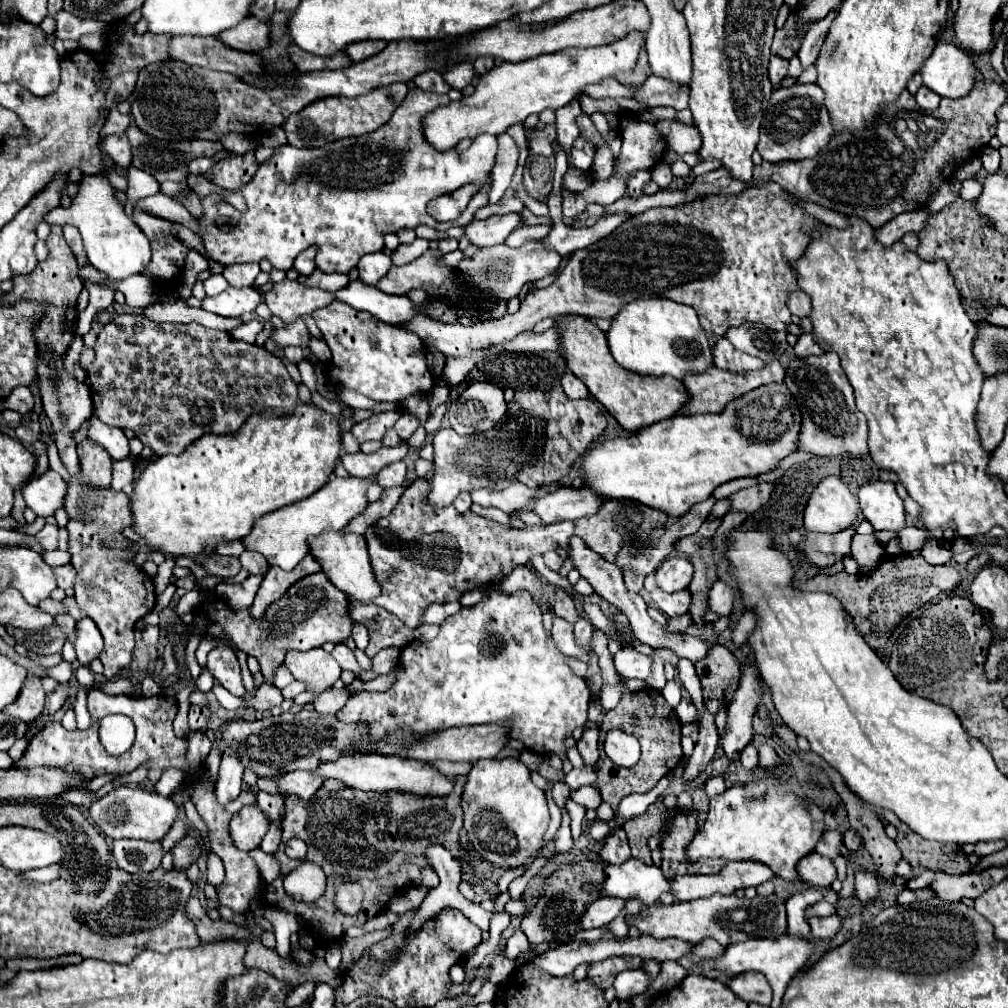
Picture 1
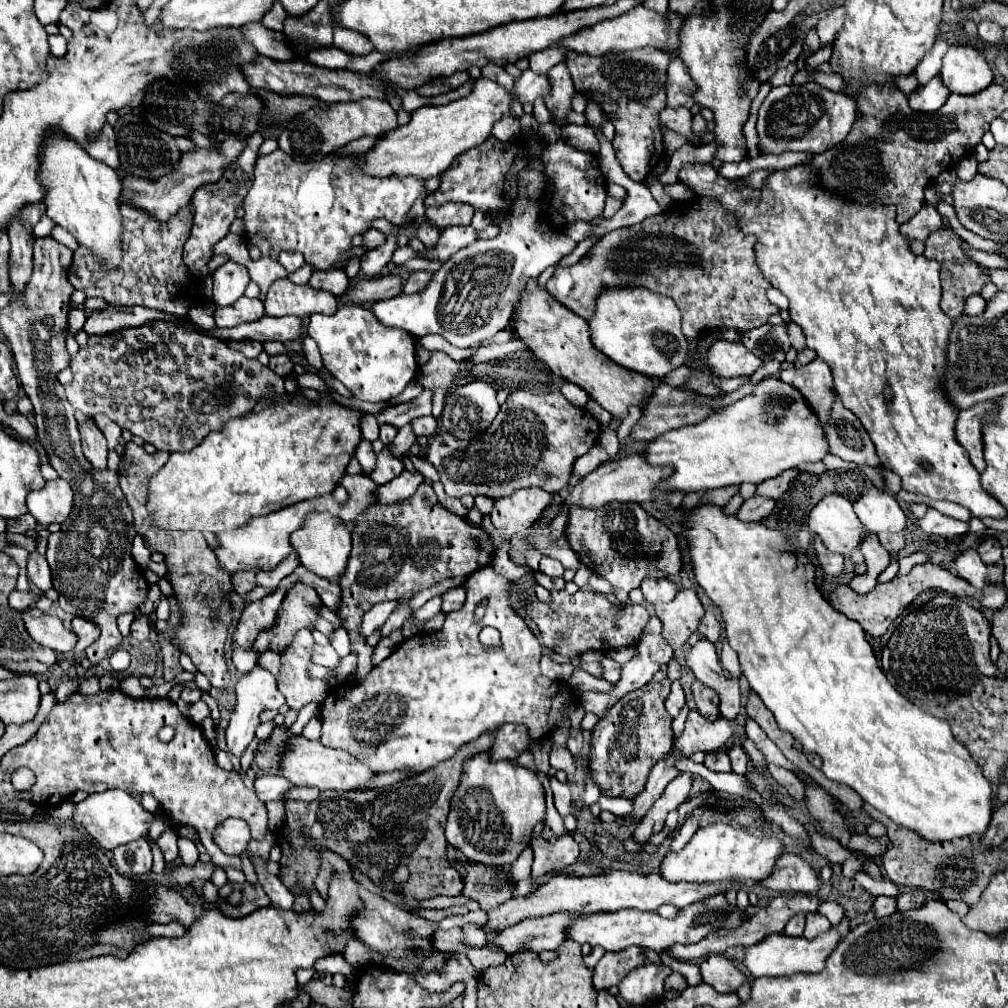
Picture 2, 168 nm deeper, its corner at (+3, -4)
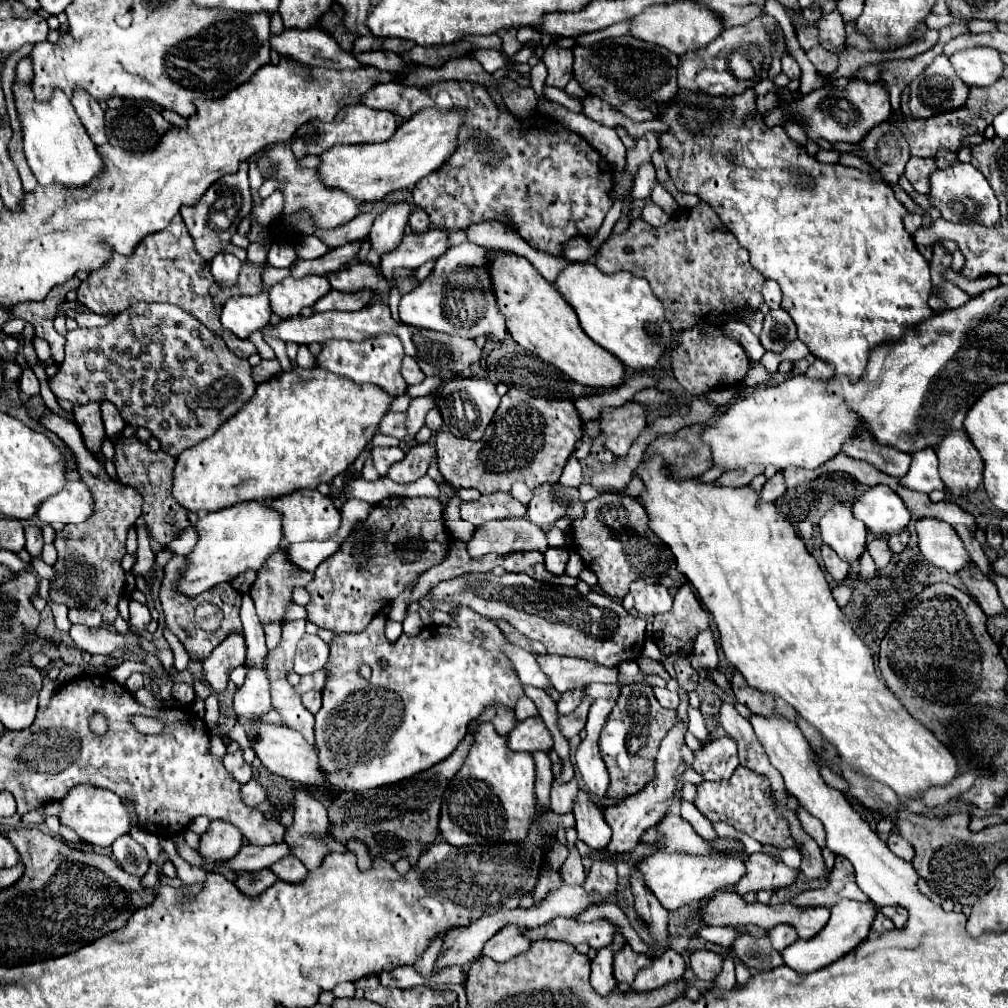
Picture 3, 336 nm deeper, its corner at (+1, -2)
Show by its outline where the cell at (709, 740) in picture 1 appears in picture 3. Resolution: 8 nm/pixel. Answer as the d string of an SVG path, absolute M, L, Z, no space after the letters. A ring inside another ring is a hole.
M637 862L631 866L629 882L631 882L633 896L635 896L635 910L649 924L653 936L659 940L657 954L661 956L663 950L667 948L667 914L669 912L659 904L659 900L647 888L643 876L637 872Z

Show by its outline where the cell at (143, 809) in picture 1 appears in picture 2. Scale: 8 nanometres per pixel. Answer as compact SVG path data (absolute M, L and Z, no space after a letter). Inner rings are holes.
M105 790L101 794L89 794L83 802L75 804L73 822L81 824L91 838L95 838L105 850L115 850L125 842L133 842L137 838L147 836L149 824L153 822L153 814L143 810L141 802L135 796L129 796L123 790Z

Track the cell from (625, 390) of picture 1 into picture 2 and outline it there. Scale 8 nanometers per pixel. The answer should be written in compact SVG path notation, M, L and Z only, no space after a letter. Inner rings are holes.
M529 280L519 298L519 304L513 312L513 332L525 342L525 346L543 360L553 374L581 386L591 400L595 400L601 408L611 412L617 418L625 418L629 406L643 408L645 390L653 390L653 380L637 374L633 370L621 368L613 360L609 360L603 352L599 352L589 338L589 326L569 308L561 306L545 286L537 284L537 280Z

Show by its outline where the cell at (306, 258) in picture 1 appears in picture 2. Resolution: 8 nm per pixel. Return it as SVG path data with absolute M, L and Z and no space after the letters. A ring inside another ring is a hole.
M283 252L283 254L279 254L277 262L281 266L285 266L287 272L295 272L305 264L305 258L303 258L303 254L297 254L297 252Z

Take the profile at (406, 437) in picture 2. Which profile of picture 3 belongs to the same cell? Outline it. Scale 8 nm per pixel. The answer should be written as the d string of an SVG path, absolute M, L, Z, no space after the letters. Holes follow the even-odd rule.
M435 392L429 394L429 396L423 396L423 398L411 400L411 406L407 408L407 422L405 422L409 438L415 438L415 434L421 430L425 414L435 406L433 398L435 398Z

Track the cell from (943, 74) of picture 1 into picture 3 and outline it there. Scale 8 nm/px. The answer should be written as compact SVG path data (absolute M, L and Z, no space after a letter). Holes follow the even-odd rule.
M967 48L949 56L955 74L969 86L991 86L1001 78L1003 62L995 48Z

